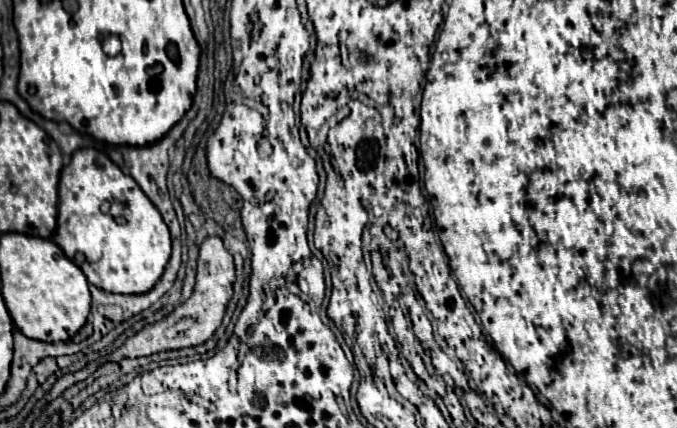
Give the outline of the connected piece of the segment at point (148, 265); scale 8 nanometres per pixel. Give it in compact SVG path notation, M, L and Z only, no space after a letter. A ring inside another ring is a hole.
M92 148L74 152L70 164L64 166L60 174L58 226L54 232L54 242L70 260L76 258L76 252L86 256L86 262L80 264L80 268L90 284L106 292L122 294L150 292L150 288L154 288L154 284L158 282L158 276L162 276L172 252L172 238L168 226L164 224L154 204L150 204L148 196L104 152Z

